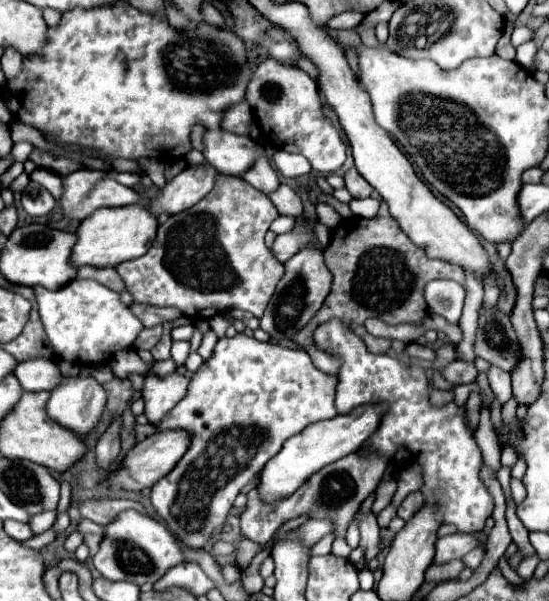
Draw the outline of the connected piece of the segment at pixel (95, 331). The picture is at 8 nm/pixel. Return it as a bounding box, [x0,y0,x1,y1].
[35,279,143,365]

